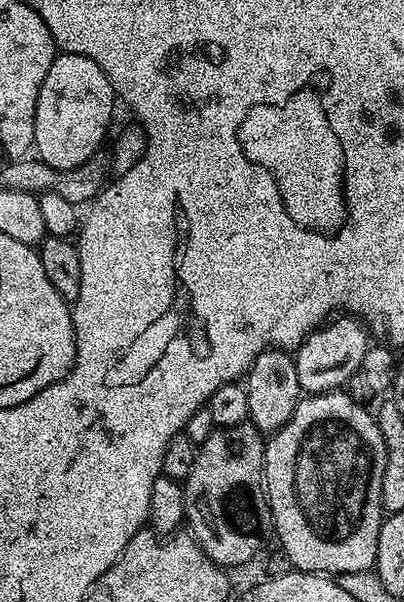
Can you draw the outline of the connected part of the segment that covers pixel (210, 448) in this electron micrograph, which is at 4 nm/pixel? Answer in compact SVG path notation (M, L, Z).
M252 423L226 429L214 428L211 436L198 448L195 467L191 467L191 475L183 482L188 532L216 565L232 567L258 556L265 540L274 532L269 497L265 493L266 440L266 434L256 429Z

